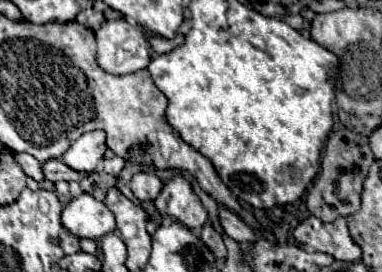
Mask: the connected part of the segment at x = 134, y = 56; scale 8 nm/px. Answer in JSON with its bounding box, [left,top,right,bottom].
[96,19,152,75]

